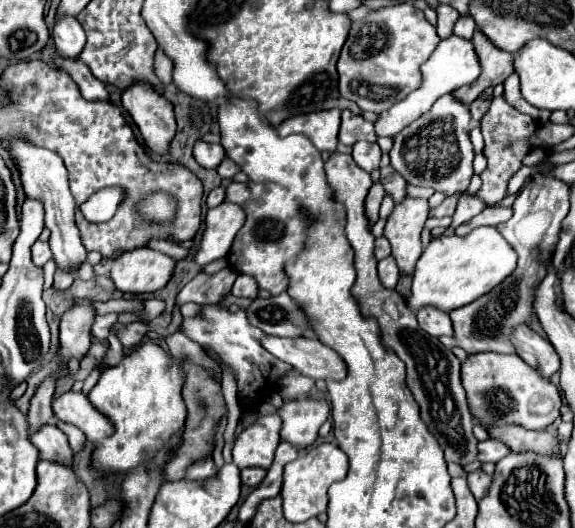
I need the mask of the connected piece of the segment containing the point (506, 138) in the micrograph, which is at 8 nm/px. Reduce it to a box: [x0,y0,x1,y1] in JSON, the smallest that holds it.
[477,98,537,206]

